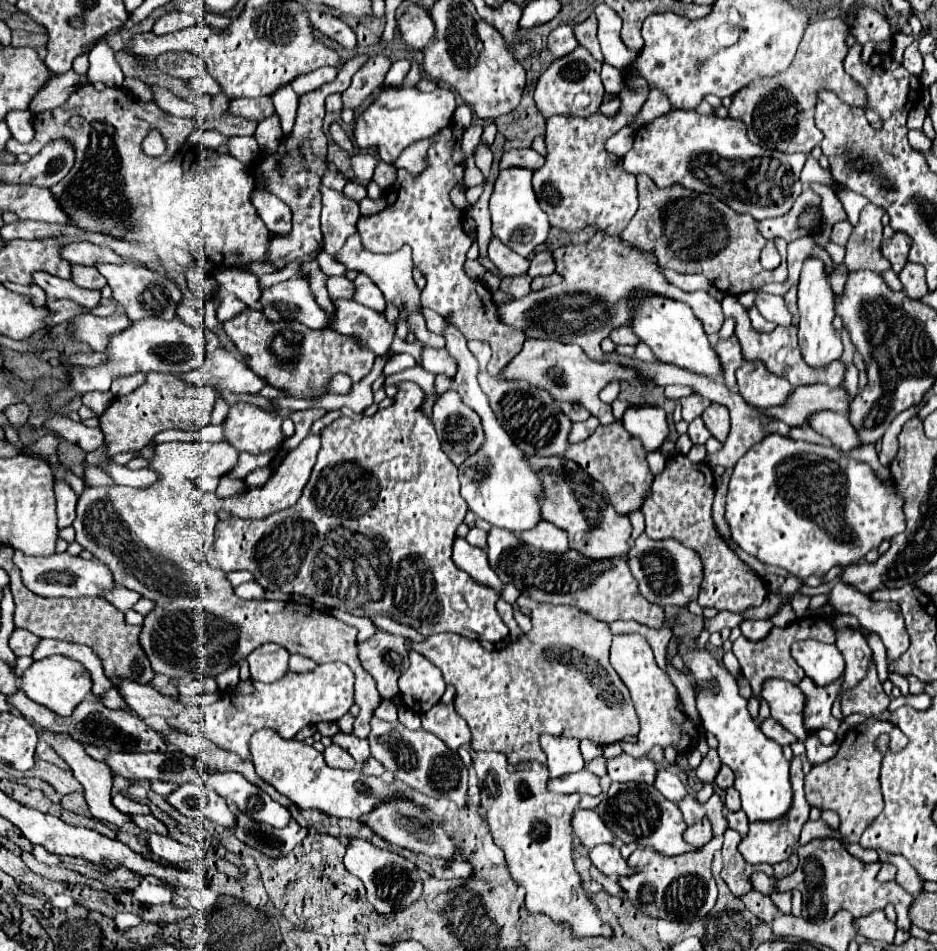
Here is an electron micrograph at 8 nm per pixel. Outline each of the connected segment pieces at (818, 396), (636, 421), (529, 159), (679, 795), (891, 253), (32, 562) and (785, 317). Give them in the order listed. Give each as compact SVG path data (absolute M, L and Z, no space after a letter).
M823 384L797 386L785 406L775 406L763 412L769 416L775 416L777 420L789 426L801 426L801 424L807 424L809 414L821 412L821 410L849 412L849 402L851 402L851 396L847 394L845 386L837 386L837 388L829 388Z
M657 406L627 408L623 416L623 424L629 430L629 434L633 434L643 442L643 448L647 452L657 452L663 446L665 438L669 436L665 410Z
M523 148L523 150L505 150L501 156L501 168L517 166L517 168L527 168L527 170L539 170L543 166L543 156L537 154L533 148Z
M659 770L657 774L657 780L655 780L655 788L665 796L669 798L671 802L679 802L685 798L687 794L687 788L685 784L681 782L681 778L669 770Z
M895 232L891 238L883 238L881 240L881 252L893 264L893 272L897 272L897 274L907 264L909 248L911 248L911 240L903 232Z
M15 550L13 560L15 560L17 568L21 570L23 584L39 596L51 596L51 598L97 596L97 598L103 598L103 592L113 588L113 576L107 570L107 566L103 566L101 562L95 562L95 560L83 560L81 556L71 556L67 552L43 558L43 556L27 556L21 550Z
M757 294L755 306L759 308L759 312L769 320L775 322L779 326L791 326L793 324L793 316L789 314L785 302L781 296L773 296L773 294Z

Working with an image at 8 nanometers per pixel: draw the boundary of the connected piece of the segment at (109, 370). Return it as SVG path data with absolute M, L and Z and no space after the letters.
M179 316L173 320L163 318L145 318L139 322L133 322L125 332L111 336L111 344L105 352L109 356L107 364L95 366L95 368L73 368L69 388L63 392L57 392L47 400L47 410L55 412L63 408L75 394L85 394L91 390L107 392L111 387L113 376L119 374L135 374L135 372L169 372L169 374L183 374L193 368L199 368L207 360L205 350L205 336L201 328L187 326Z

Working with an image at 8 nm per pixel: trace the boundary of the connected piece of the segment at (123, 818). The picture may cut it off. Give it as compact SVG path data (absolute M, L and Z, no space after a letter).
M37 730L39 736L69 764L73 776L83 784L83 794L85 794L85 800L87 800L87 806L89 806L89 812L93 818L97 820L105 820L105 822L111 822L115 824L117 828L123 828L125 824L131 822L131 818L127 814L121 814L113 804L111 804L111 786L113 786L113 770L105 764L105 762L97 762L93 760L91 756L85 754L83 746L73 742L73 738L69 738L69 734L53 734L49 730Z

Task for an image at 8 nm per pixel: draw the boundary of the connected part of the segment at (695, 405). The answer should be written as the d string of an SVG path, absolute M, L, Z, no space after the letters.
M691 394L691 396L687 396L687 398L681 400L681 406L683 406L683 420L691 422L691 420L699 418L703 414L703 410L707 406L711 406L711 402L705 400L705 398L701 398L701 396L697 396L697 394Z

